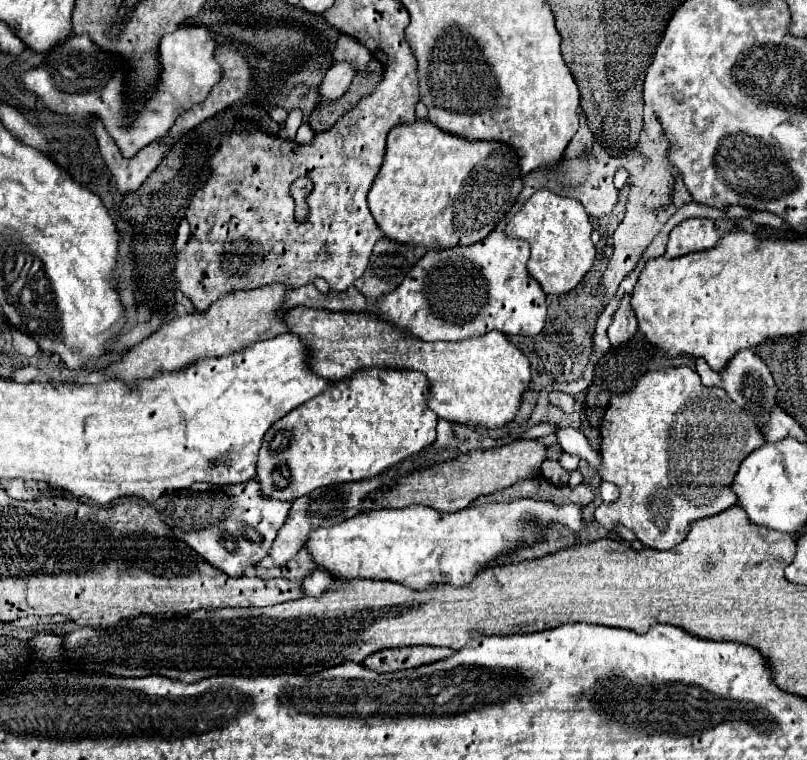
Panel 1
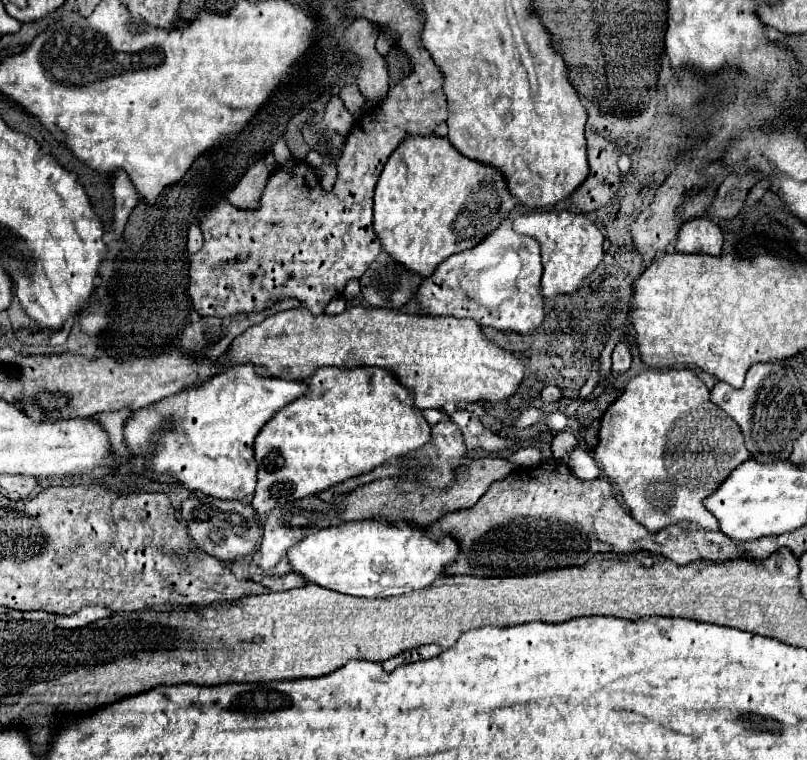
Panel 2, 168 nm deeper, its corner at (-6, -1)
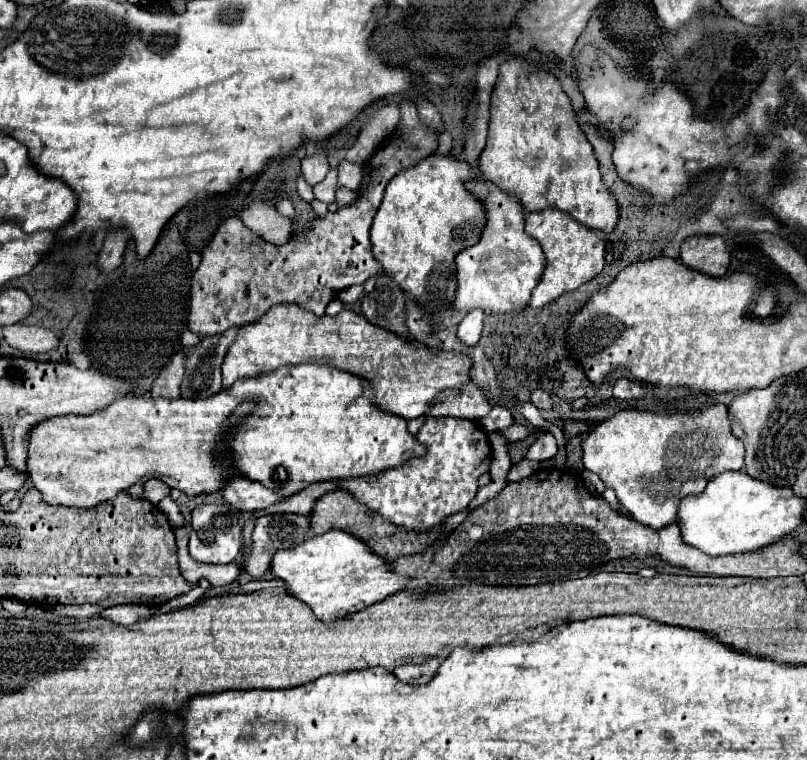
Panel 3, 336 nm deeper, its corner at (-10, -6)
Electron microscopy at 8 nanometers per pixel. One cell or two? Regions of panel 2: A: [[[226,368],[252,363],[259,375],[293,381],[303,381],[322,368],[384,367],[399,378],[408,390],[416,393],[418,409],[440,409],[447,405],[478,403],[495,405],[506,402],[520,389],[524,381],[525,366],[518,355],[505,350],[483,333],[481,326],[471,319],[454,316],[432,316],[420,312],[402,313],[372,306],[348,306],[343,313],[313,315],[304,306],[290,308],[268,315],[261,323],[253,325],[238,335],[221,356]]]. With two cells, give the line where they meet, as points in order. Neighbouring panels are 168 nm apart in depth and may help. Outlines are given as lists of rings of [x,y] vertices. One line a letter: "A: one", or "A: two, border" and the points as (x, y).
A: one

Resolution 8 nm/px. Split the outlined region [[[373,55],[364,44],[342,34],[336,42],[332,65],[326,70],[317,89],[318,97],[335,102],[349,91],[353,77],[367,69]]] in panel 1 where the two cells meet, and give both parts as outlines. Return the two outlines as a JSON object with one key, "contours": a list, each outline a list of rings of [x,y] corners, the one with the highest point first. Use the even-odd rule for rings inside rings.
{"contours":[[[[341,33],[332,55],[334,63],[349,62],[354,65],[356,73],[362,73],[364,69],[367,69],[371,59],[373,59],[373,55],[364,44],[347,34]]],[[[349,62],[332,63],[326,70],[317,89],[318,97],[328,102],[335,102],[349,91],[353,77],[356,76],[354,65]]]]}

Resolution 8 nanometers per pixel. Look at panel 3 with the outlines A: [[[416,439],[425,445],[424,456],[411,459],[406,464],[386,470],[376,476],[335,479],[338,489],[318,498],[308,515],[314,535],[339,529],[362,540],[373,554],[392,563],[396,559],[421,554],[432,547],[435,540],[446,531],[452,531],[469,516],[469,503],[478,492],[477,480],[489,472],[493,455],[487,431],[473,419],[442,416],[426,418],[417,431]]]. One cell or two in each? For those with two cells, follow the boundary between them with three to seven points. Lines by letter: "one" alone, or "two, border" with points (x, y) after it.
A: two, border (338, 489), (350, 493), (388, 521), (417, 532), (441, 525), (450, 516), (467, 509)

